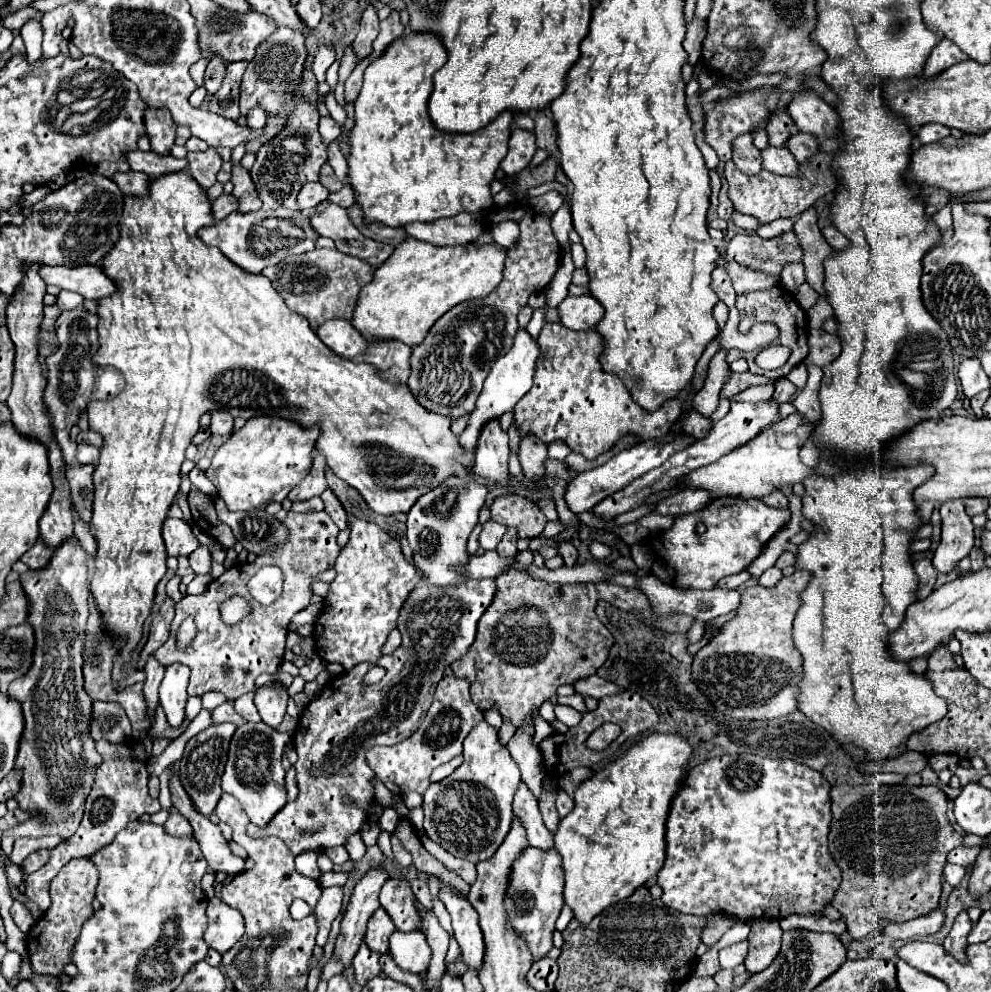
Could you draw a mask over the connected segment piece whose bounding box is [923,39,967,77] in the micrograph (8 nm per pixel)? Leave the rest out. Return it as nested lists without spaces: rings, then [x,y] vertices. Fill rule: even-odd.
[[[941,39],[933,47],[933,51],[923,67],[923,77],[929,77],[929,73],[937,75],[937,73],[941,73],[941,69],[947,69],[949,65],[953,65],[957,61],[965,61],[965,59],[967,59],[967,55],[953,41]]]

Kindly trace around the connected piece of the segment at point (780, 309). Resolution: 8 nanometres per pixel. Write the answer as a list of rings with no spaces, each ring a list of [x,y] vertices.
[[[779,285],[779,287],[765,289],[765,291],[753,291],[753,293],[739,295],[737,297],[737,309],[739,309],[739,315],[741,315],[741,321],[739,321],[739,331],[741,333],[747,333],[751,329],[751,325],[757,323],[757,321],[773,321],[779,327],[779,337],[773,341],[773,345],[785,345],[785,347],[789,347],[791,349],[791,357],[789,357],[789,361],[781,369],[765,371],[765,369],[761,369],[761,367],[755,365],[757,351],[745,353],[745,351],[739,351],[739,349],[731,349],[731,351],[727,351],[727,363],[743,357],[749,363],[749,371],[753,371],[757,375],[779,379],[779,377],[785,377],[795,365],[799,365],[807,357],[807,329],[809,329],[807,327],[807,317],[805,317],[805,311],[799,307],[799,303],[791,297],[791,293],[785,287]]]

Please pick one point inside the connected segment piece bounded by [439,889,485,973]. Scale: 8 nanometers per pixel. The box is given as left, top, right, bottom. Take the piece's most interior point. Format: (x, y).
(466, 929)

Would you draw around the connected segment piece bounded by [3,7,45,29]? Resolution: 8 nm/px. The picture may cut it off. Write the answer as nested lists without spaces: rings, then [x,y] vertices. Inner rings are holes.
[[[21,9],[21,11],[17,11],[17,13],[13,13],[13,15],[9,15],[9,17],[5,17],[3,19],[3,25],[7,27],[7,29],[21,29],[29,19],[39,19],[41,21],[41,17],[43,17],[45,13],[43,11],[37,11],[37,9]]]

